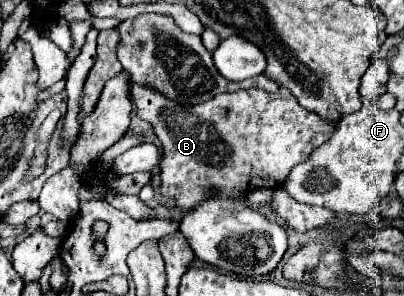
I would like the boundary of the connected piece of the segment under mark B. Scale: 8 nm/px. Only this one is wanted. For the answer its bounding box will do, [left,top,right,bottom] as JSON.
[130,80,334,212]

